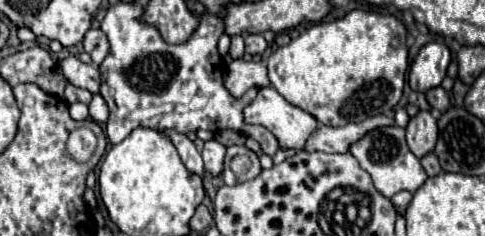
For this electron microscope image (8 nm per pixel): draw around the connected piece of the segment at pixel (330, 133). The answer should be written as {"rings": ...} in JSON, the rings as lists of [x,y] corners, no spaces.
{"rings":[[[377,115],[375,119],[365,119],[363,123],[347,123],[343,127],[327,127],[317,125],[317,129],[309,135],[305,143],[305,151],[323,151],[323,153],[347,153],[347,147],[361,139],[367,131],[383,125],[393,125],[393,119],[385,115]]]}

